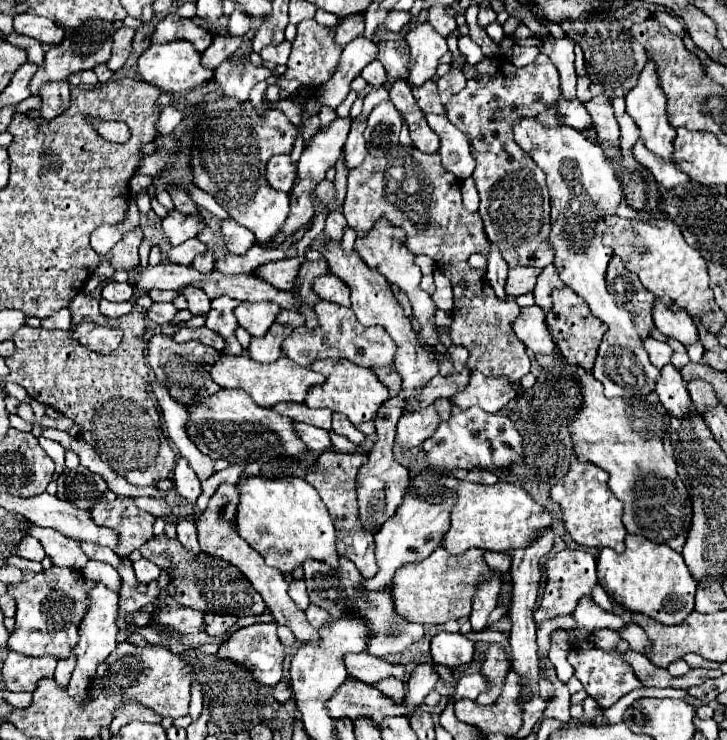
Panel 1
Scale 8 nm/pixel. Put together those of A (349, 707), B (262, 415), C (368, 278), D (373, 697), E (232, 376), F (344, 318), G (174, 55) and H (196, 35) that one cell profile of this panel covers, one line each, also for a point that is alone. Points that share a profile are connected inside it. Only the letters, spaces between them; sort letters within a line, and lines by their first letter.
A D
B
C
E
F
G
H

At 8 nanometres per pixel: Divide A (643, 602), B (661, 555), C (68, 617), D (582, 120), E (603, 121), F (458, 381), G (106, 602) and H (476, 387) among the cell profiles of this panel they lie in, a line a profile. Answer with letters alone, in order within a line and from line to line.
A B
C
D
E
F
G
H

